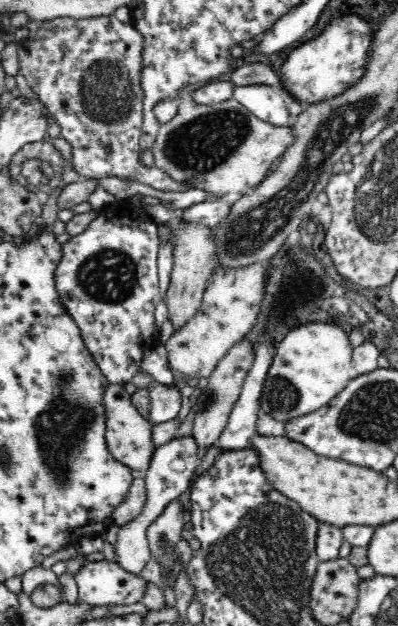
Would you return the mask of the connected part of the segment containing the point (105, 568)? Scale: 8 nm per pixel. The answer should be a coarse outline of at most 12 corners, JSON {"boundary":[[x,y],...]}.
{"boundary":[[107,559],[76,574],[78,600],[115,606],[141,600],[148,583]]}

